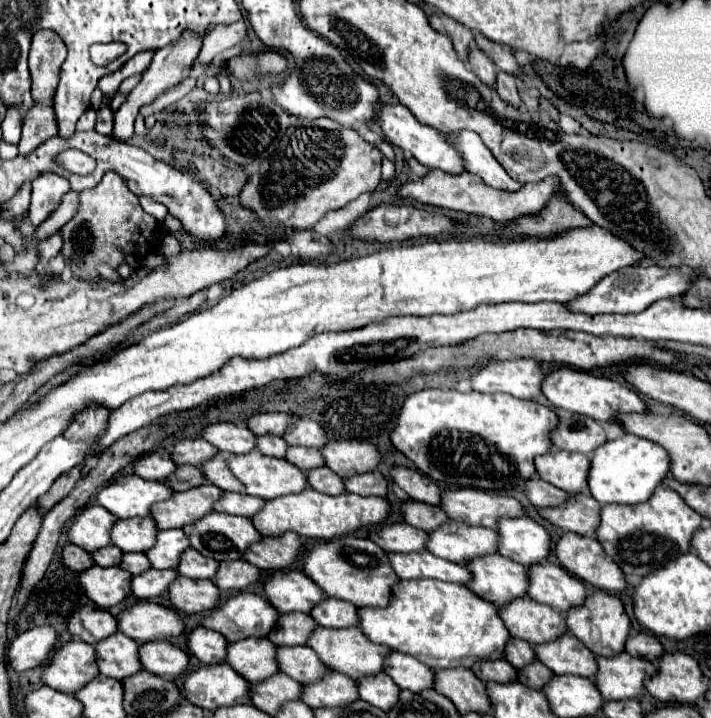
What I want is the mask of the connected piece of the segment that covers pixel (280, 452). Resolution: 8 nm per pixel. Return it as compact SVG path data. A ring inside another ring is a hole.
M260 436L260 442L258 442L258 450L274 458L284 458L288 448L290 448L288 442L284 442L284 438L278 438L278 436Z

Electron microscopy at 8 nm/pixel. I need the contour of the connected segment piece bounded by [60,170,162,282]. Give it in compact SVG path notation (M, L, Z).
M110 170L102 176L98 186L80 192L78 212L68 222L68 226L64 224L60 228L64 242L60 254L70 266L74 278L94 282L100 280L100 274L96 270L98 264L108 264L118 270L118 266L126 264L128 254L144 258L152 252L158 252L162 238L160 234L156 238L154 228L156 228L156 218L142 210L138 198L130 192L124 178Z

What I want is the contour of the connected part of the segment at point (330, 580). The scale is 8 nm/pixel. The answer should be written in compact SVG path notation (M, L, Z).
M338 538L336 542L318 542L304 554L304 572L328 594L354 604L356 608L384 608L390 604L392 586L400 582L388 554L368 538Z

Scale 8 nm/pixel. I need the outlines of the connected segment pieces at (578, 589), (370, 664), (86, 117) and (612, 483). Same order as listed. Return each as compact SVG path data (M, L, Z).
M542 562L528 568L530 588L528 596L540 604L548 604L554 610L568 612L576 606L582 606L586 600L586 586L582 580L566 572L558 564Z
M318 626L316 634L312 634L312 638L308 640L308 646L312 650L316 650L320 660L324 660L324 664L328 664L332 670L342 672L342 674L346 674L354 680L360 680L360 678L366 678L366 676L374 676L376 672L382 672L384 660L390 656L388 646L374 644L356 626L352 630L328 630L324 626Z
M88 108L84 114L80 117L76 125L77 131L87 131L94 129L96 126L96 110Z
M626 434L616 440L608 440L596 454L592 454L592 466L588 476L588 486L592 496L602 504L642 504L648 502L654 490L670 474L670 456L668 452L640 436Z

